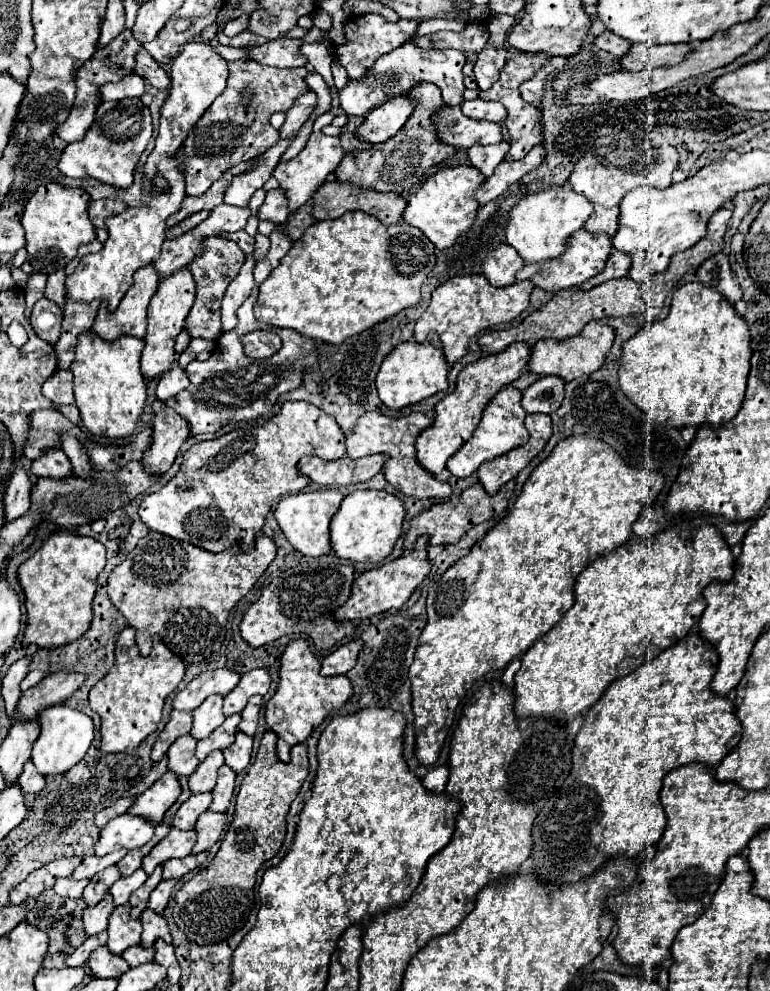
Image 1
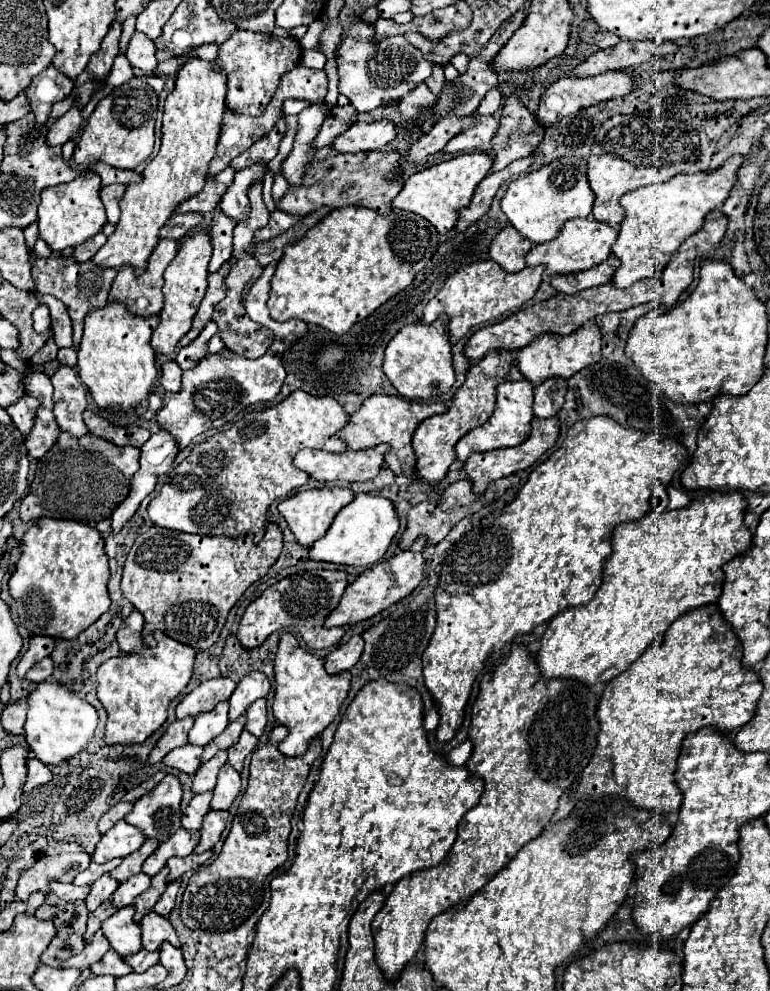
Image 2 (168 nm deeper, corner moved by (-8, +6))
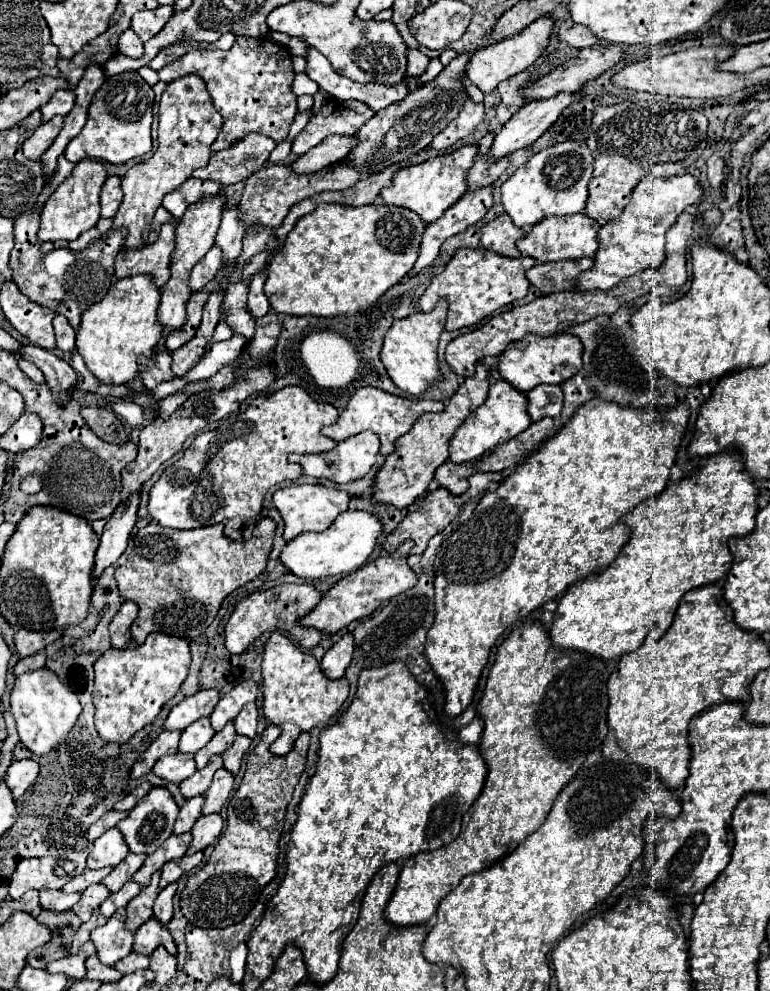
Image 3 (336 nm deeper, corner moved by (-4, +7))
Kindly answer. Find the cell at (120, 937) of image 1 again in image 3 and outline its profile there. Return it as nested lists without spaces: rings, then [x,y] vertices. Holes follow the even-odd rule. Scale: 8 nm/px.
[[[117,908],[117,912],[107,920],[105,926],[91,932],[97,956],[107,966],[113,966],[133,950],[133,938],[133,932],[125,928],[125,908]]]

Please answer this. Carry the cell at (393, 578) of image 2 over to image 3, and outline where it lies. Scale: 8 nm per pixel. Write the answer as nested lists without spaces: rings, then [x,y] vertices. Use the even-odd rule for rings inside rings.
[[[413,540],[403,542],[397,548],[397,552],[393,552],[393,556],[381,556],[381,558],[365,564],[363,568],[343,576],[329,592],[325,592],[325,596],[321,598],[321,604],[317,604],[313,608],[313,612],[309,612],[309,616],[301,618],[299,622],[303,626],[317,628],[325,634],[335,634],[341,628],[349,626],[351,622],[361,620],[365,616],[371,616],[379,606],[383,606],[391,598],[395,598],[397,594],[413,588],[417,584],[417,576],[413,574],[413,570],[407,564],[411,546],[413,546]]]

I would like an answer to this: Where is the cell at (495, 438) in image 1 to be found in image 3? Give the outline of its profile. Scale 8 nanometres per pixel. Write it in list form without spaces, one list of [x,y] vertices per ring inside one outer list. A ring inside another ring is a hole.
[[[497,380],[495,384],[491,384],[489,388],[489,396],[485,400],[485,404],[477,410],[471,412],[471,416],[465,420],[463,426],[457,428],[457,432],[453,434],[451,442],[449,442],[449,460],[451,462],[473,462],[489,452],[493,452],[493,448],[497,448],[499,444],[509,442],[513,436],[521,434],[525,428],[529,428],[531,418],[527,414],[527,400],[525,394],[519,392],[517,388],[513,388],[509,382],[505,380]]]

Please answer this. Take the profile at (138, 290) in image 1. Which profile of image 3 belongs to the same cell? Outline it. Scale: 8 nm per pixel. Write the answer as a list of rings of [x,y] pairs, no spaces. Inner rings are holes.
[[[163,224],[157,242],[147,244],[141,250],[125,248],[115,258],[115,276],[117,280],[129,278],[135,274],[149,274],[157,288],[163,288],[169,280],[169,262],[175,246],[175,226]]]

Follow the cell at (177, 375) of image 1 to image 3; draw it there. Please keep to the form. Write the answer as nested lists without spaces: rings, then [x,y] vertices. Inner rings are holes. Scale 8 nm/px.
[[[155,354],[151,360],[141,358],[139,364],[143,366],[141,380],[149,390],[157,388],[165,380],[173,380],[175,378],[173,372],[171,372],[171,356],[169,354]]]

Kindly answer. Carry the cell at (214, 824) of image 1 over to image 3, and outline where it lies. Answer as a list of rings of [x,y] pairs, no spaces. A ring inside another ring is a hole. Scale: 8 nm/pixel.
[[[203,814],[199,816],[199,820],[195,822],[191,834],[193,834],[193,840],[191,840],[191,846],[187,850],[187,854],[195,854],[199,850],[205,850],[209,844],[213,844],[219,834],[223,830],[223,818],[221,814]]]

